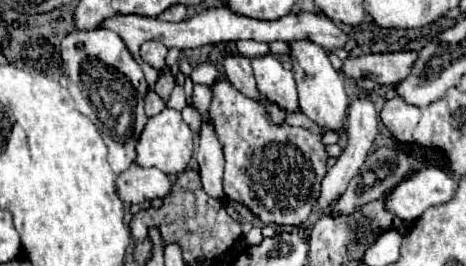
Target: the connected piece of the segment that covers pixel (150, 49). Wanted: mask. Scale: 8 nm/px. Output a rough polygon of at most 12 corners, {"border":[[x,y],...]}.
{"border":[[157,40],[141,46],[141,58],[155,70],[165,68],[167,48]]}

